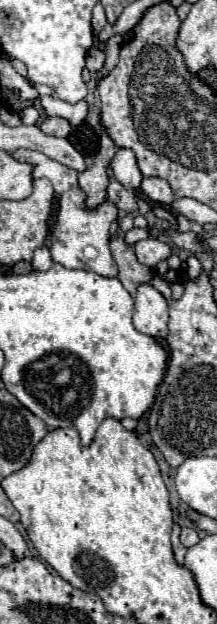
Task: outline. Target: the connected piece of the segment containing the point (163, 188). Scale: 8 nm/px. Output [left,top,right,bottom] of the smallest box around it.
[141,177,173,207]

